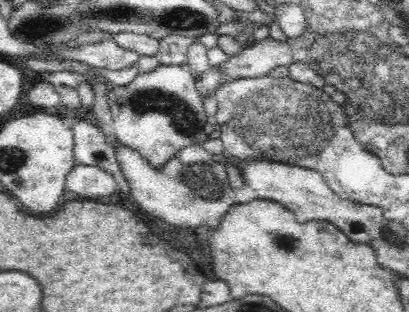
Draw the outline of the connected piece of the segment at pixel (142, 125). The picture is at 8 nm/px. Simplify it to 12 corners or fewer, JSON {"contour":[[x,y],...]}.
{"contour":[[187,63],[108,94],[110,138],[155,172],[209,141]]}

